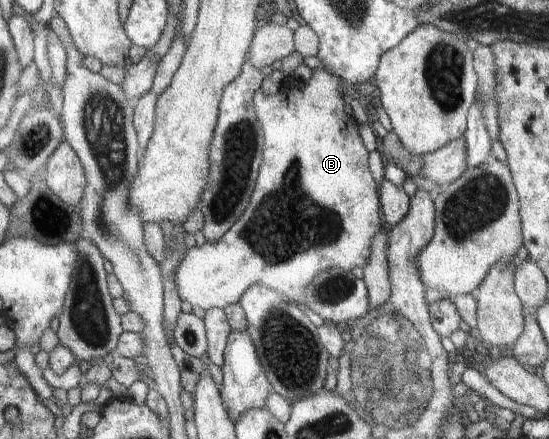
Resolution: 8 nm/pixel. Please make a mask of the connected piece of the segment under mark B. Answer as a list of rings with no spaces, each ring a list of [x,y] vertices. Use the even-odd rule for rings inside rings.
[[[313,68],[312,75],[308,81],[299,79],[297,76],[285,77],[275,94],[265,94],[261,89],[255,92],[255,96],[253,96],[253,110],[255,110],[263,130],[264,145],[261,155],[261,170],[258,172],[254,191],[240,219],[235,221],[235,224],[223,235],[221,240],[217,240],[215,244],[206,242],[201,247],[193,246],[193,248],[186,251],[181,264],[175,270],[175,284],[177,284],[179,300],[189,302],[193,308],[198,306],[204,310],[209,310],[209,308],[224,309],[226,306],[238,303],[239,298],[243,296],[243,292],[247,288],[251,288],[253,284],[263,284],[263,286],[279,292],[281,297],[287,296],[290,302],[296,304],[301,302],[303,290],[313,282],[313,279],[319,272],[331,268],[351,271],[353,268],[363,268],[368,263],[368,258],[371,256],[371,240],[382,229],[381,216],[379,216],[379,210],[381,210],[379,185],[373,179],[371,171],[369,171],[369,151],[367,151],[359,136],[359,124],[352,115],[348,115],[345,112],[344,104],[341,80],[336,76],[331,76],[331,74],[321,68]]]

